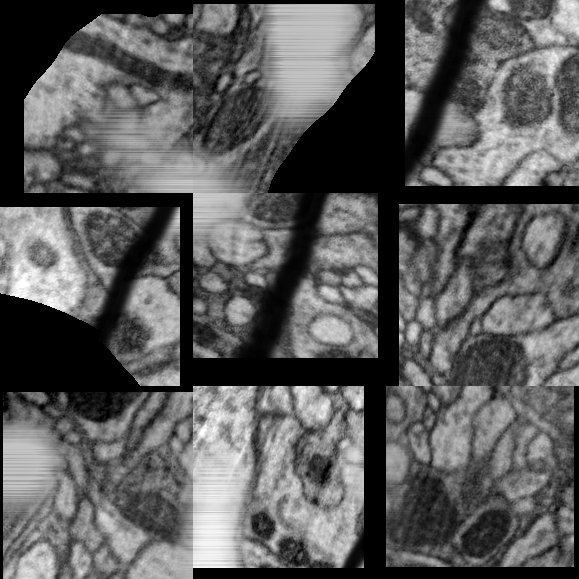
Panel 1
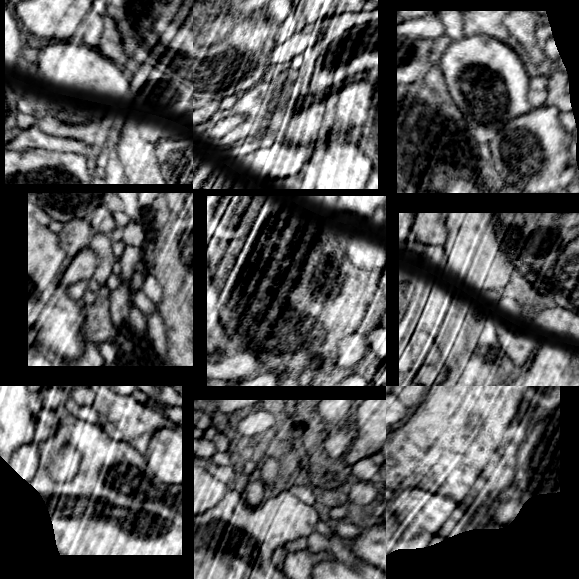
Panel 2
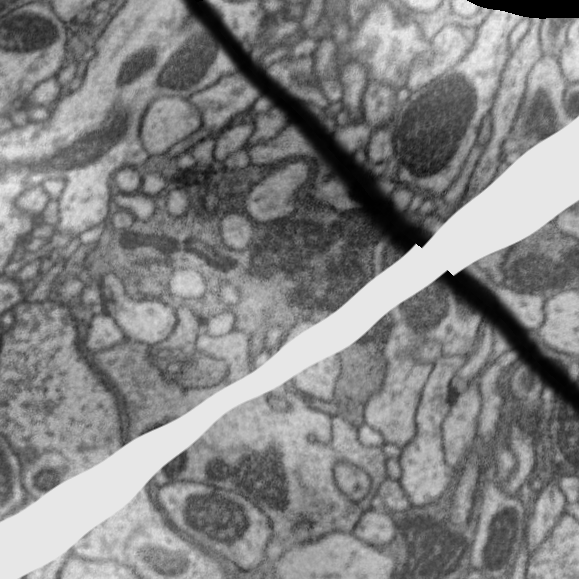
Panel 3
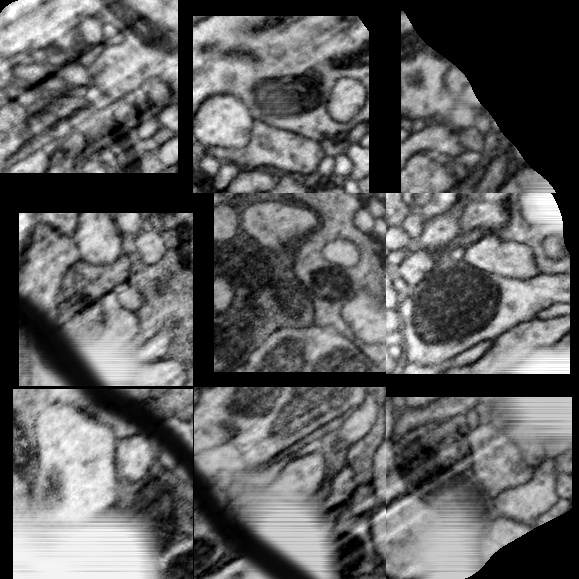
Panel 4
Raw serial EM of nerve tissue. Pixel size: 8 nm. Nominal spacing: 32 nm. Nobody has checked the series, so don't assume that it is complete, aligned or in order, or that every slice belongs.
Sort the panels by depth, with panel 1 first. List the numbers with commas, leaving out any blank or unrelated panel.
1, 4, 3, 2

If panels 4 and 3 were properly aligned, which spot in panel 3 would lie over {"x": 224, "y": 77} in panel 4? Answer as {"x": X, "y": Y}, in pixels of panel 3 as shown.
{"x": 137, "y": 95}

